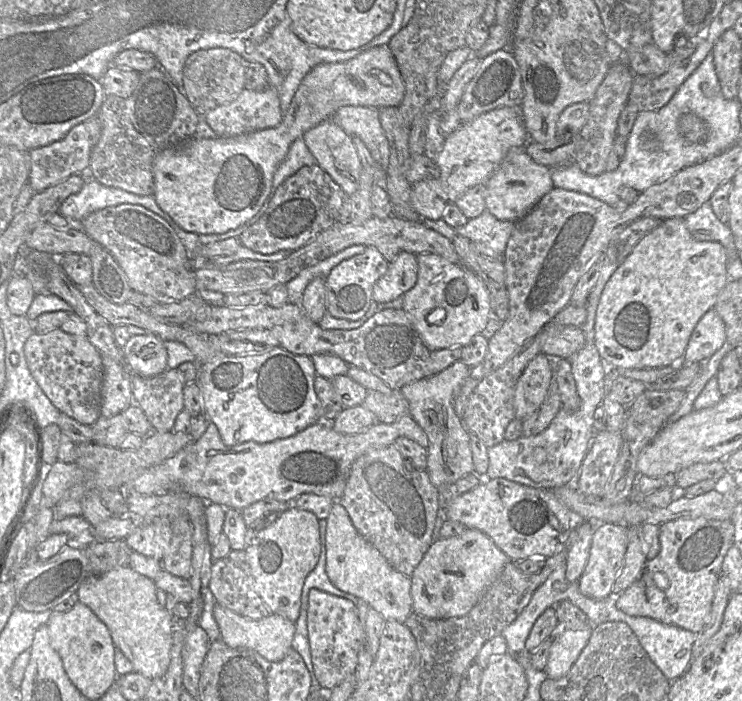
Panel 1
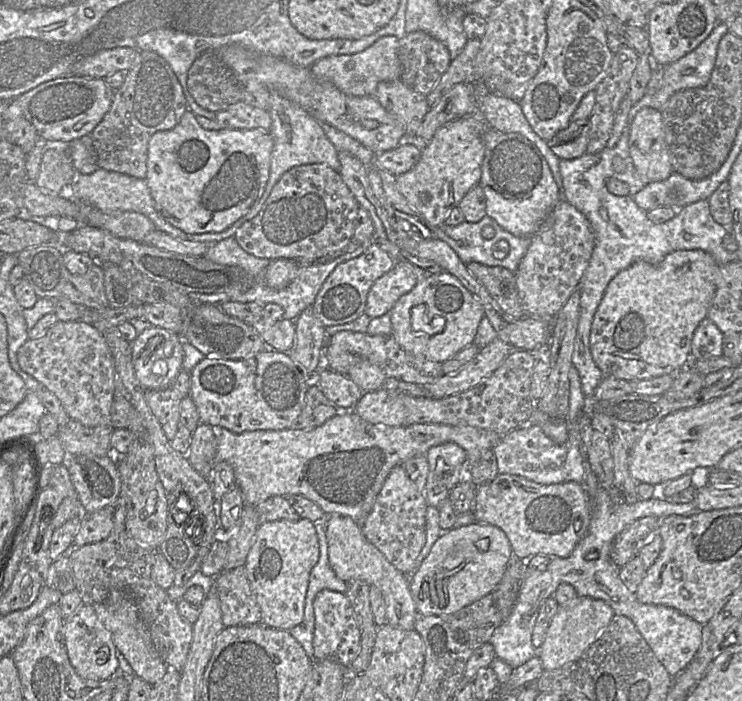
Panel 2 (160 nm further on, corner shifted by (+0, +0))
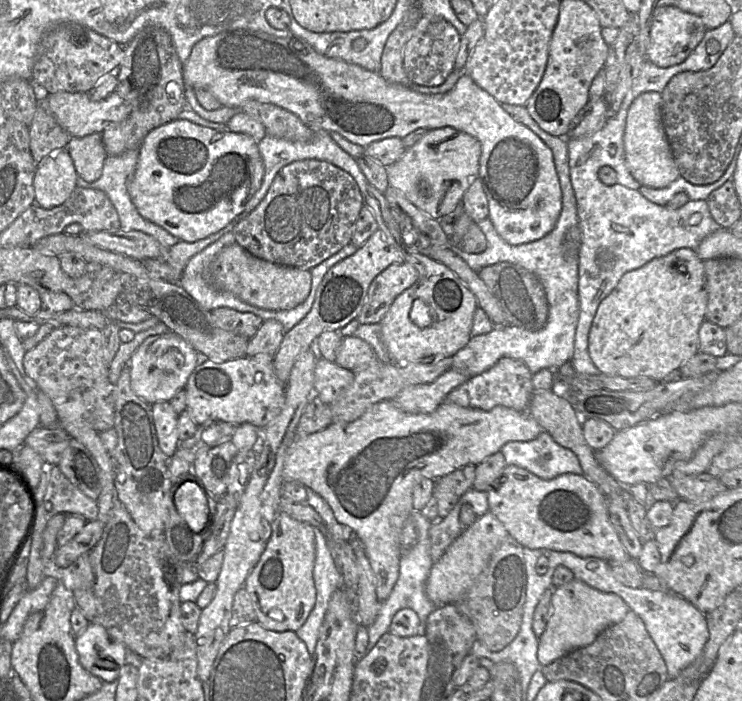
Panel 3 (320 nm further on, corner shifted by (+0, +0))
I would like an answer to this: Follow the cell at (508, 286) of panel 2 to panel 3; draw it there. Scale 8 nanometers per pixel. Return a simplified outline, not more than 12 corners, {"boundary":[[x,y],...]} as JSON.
{"boundary":[[501,262],[478,276],[508,325],[545,327],[549,305],[534,273]]}

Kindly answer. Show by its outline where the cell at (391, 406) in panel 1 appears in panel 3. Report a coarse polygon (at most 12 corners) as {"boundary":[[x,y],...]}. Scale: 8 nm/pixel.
{"boundary":[[500,359],[468,379],[447,401],[490,411],[525,413],[533,374],[521,361]]}

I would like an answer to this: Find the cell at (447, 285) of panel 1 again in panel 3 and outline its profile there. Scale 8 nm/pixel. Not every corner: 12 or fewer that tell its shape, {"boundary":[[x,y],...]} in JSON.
{"boundary":[[384,193],[364,207],[418,272],[380,321],[391,361],[452,358],[471,339],[476,297],[403,242]]}

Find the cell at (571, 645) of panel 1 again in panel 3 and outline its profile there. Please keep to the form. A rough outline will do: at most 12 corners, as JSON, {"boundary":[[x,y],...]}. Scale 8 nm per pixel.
{"boundary":[[573,579],[552,590],[542,667],[591,645],[630,611]]}

